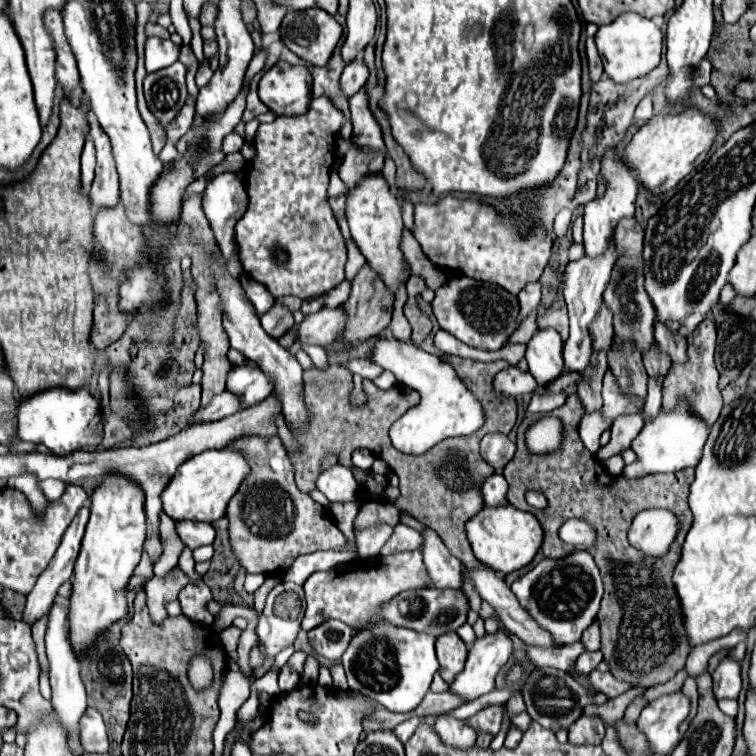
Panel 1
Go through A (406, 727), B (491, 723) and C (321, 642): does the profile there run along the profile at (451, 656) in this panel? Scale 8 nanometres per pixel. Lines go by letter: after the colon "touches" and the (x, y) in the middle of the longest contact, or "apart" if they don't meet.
A: apart
B: apart
C: apart

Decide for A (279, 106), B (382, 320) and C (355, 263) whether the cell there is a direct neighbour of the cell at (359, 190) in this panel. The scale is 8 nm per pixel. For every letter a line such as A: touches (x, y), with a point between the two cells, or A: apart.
A: apart
B: touches (380, 277)
C: touches (359, 249)

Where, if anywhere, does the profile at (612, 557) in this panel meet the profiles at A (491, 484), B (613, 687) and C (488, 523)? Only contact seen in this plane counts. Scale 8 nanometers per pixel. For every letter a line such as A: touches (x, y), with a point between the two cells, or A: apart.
A: touches (508, 487)
B: touches (619, 679)
C: touches (533, 515)

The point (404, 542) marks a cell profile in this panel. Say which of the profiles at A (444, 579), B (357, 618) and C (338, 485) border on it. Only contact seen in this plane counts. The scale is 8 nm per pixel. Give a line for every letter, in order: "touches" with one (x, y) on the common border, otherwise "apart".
A: touches (422, 541)
B: touches (399, 552)
C: apart

